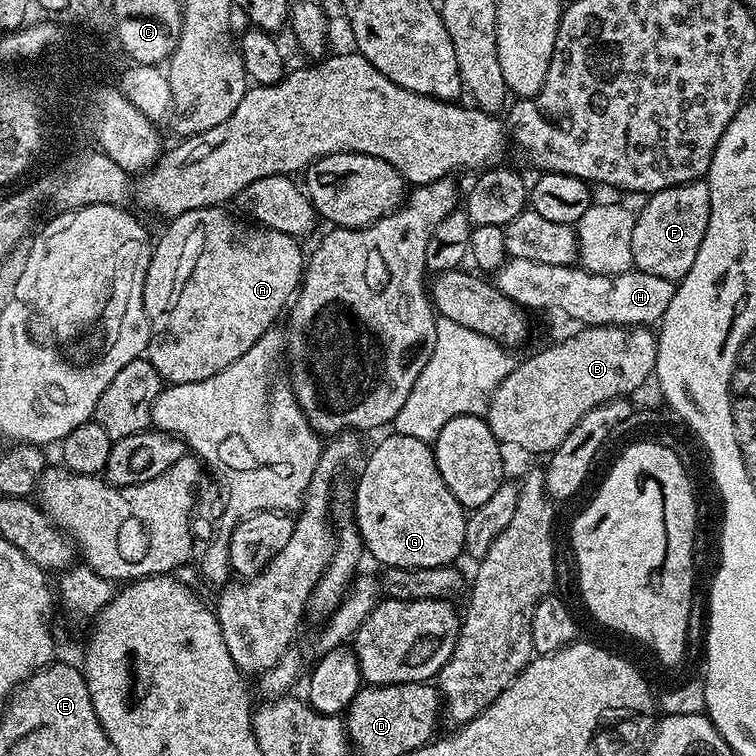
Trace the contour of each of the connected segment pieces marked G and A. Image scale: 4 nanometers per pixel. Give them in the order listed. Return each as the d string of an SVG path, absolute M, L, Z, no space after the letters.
M389 434L376 449L368 456L364 469L360 472L360 481L356 484L356 496L354 495L354 519L360 537L364 540L364 547L369 557L380 563L384 568L437 568L438 566L452 566L457 563L456 559L464 552L464 535L466 534L466 509L460 505L458 498L450 494L450 486L442 482L442 474L438 470L438 462L432 444L422 442L418 438L406 438Z
M218 207L183 212L181 216L175 217L169 223L172 225L161 234L160 240L158 236L152 249L150 266L146 270L146 282L144 283L144 308L152 321L152 342L148 346L146 356L152 361L154 370L158 370L161 381L168 384L202 382L202 378L210 378L214 374L226 370L226 366L230 366L230 362L238 362L238 358L242 358L242 354L246 354L246 350L250 350L250 346L254 346L254 342L258 342L258 338L262 338L262 334L266 334L266 330L277 323L276 319L279 318L280 311L282 311L282 316L285 309L289 307L290 301L295 297L304 274L306 252L300 249L301 241L297 237L282 234L273 228L265 228L255 222L249 222L239 215L231 216L230 213L224 211L228 210Z

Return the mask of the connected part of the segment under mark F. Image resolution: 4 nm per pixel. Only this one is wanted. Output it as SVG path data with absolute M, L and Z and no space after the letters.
M707 179L689 184L670 186L647 197L641 212L635 213L634 234L630 238L632 268L637 272L654 274L679 282L694 266L694 257L706 238L706 226L710 222L710 190Z

